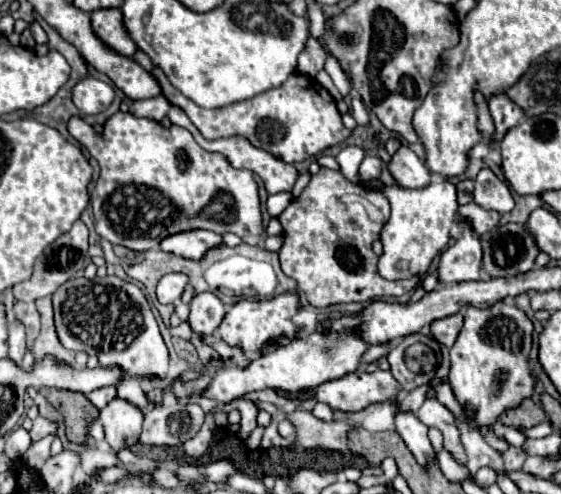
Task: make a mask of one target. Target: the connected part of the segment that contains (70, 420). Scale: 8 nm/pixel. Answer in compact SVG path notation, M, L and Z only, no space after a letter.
M41 388L41 394L63 414L69 442L85 444L89 434L87 428L99 416L99 410L85 398L85 394L59 388Z

